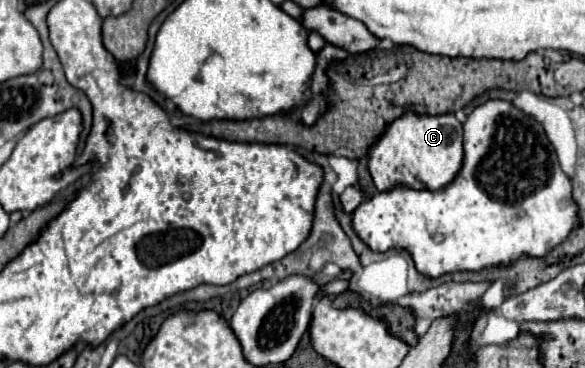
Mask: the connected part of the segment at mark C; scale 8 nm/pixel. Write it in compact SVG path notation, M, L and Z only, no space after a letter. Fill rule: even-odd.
M406 111L368 147L368 171L378 191L388 191L394 185L406 185L412 189L442 189L458 175L462 159L462 125L452 113L418 115L414 111Z

